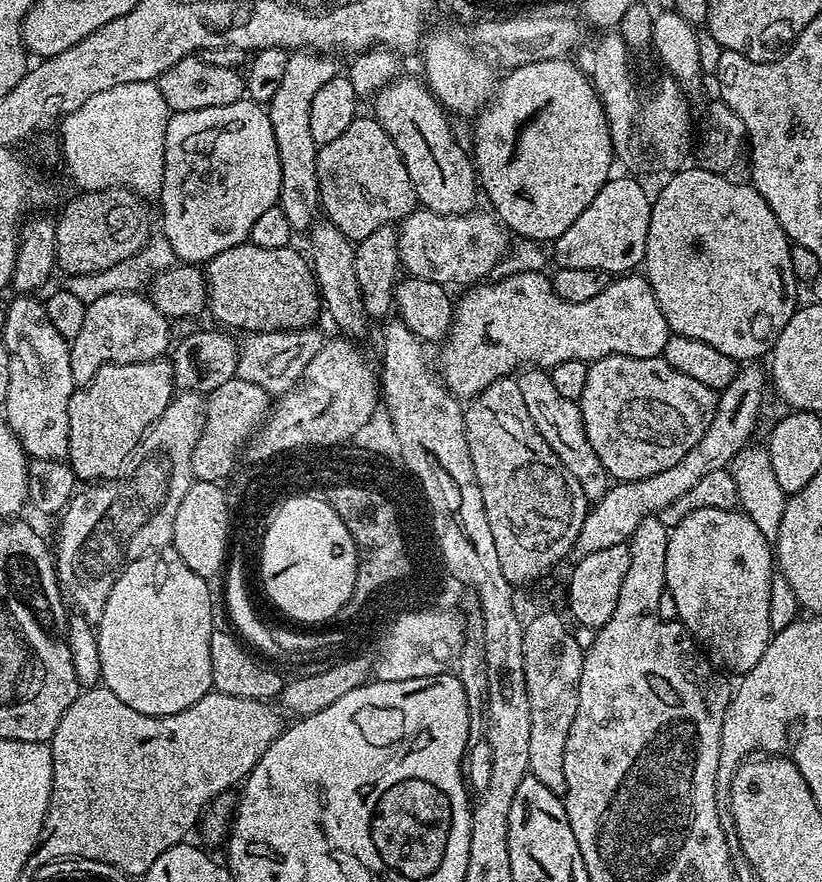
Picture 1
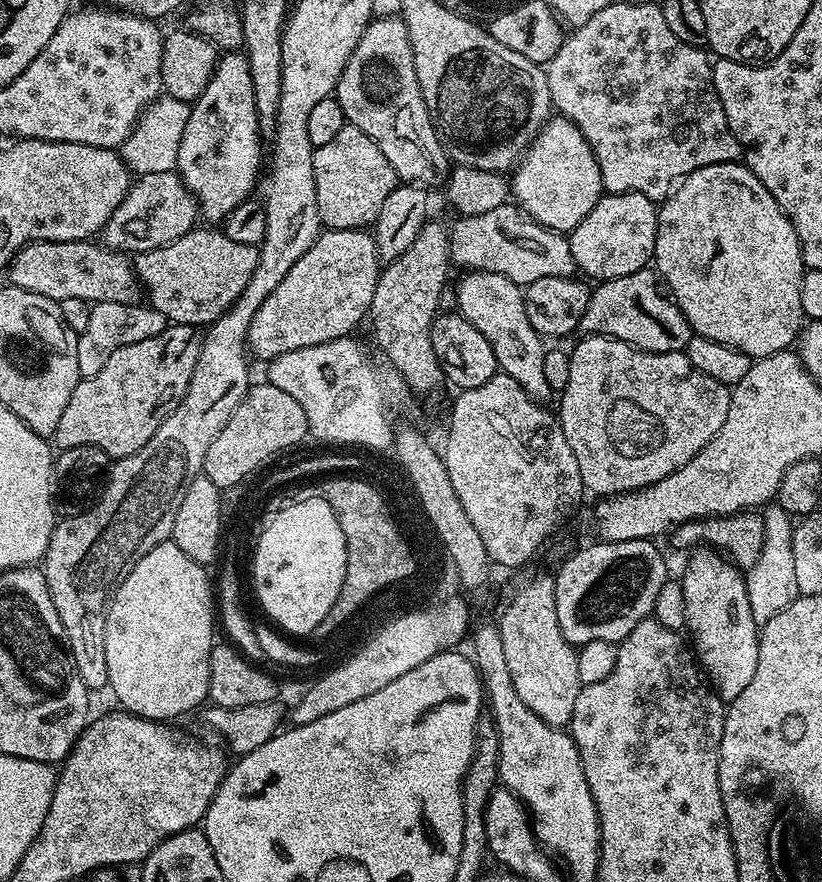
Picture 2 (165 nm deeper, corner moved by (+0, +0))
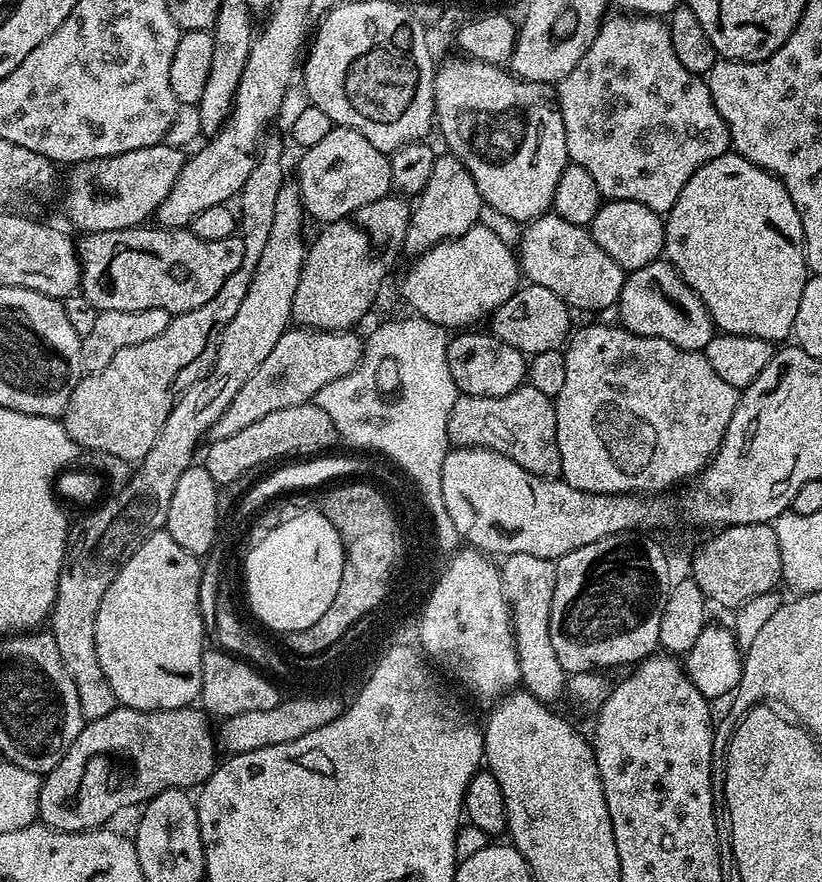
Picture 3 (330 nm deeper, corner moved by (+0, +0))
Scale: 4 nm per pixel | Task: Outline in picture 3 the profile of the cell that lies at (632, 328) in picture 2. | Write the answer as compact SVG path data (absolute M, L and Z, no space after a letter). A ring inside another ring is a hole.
M664 258L627 273L620 295L619 312L619 323L628 331L639 336L666 338L666 342L691 352L703 352L718 332L698 294L694 294L692 287L677 274L675 266Z

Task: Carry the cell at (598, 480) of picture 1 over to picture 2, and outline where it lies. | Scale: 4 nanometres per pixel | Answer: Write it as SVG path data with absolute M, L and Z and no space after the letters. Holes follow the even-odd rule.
M469 271L461 276L464 277L456 288L455 307L459 315L464 316L466 322L470 322L470 326L486 338L486 342L490 342L497 369L503 375L514 378L514 382L518 382L518 386L522 386L532 400L548 402L548 399L553 399L552 387L550 382L546 382L546 374L542 371L546 344L534 326L530 326L530 318L526 318L524 288L510 278L493 272Z

